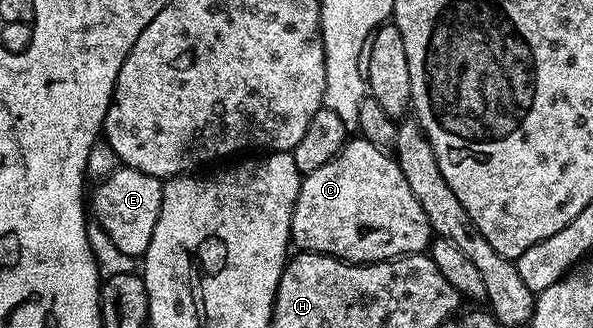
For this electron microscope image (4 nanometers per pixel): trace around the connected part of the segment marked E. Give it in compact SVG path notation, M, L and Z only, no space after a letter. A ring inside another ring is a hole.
M122 165L113 171L108 178L98 181L91 190L91 214L96 225L111 236L111 244L119 248L119 252L127 252L134 260L140 259L147 252L147 244L151 244L151 232L155 232L155 220L159 220L161 207L162 179L147 176L130 166Z

